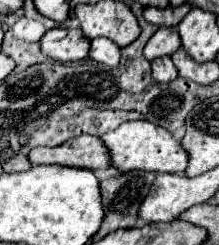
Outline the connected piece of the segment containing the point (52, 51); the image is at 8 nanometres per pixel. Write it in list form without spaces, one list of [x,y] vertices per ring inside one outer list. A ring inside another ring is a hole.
[[[49,29],[41,37],[41,53],[59,63],[81,61],[89,53],[89,39],[81,33],[81,29]]]

